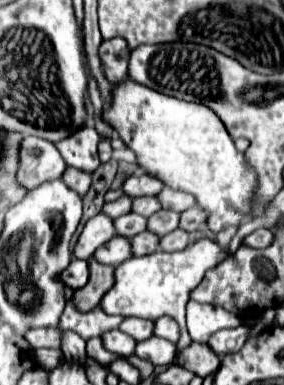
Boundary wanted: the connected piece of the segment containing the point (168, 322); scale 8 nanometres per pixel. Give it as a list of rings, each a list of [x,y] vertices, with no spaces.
[[[163,316],[155,320],[155,336],[161,336],[173,344],[179,342],[179,324],[171,316]]]

